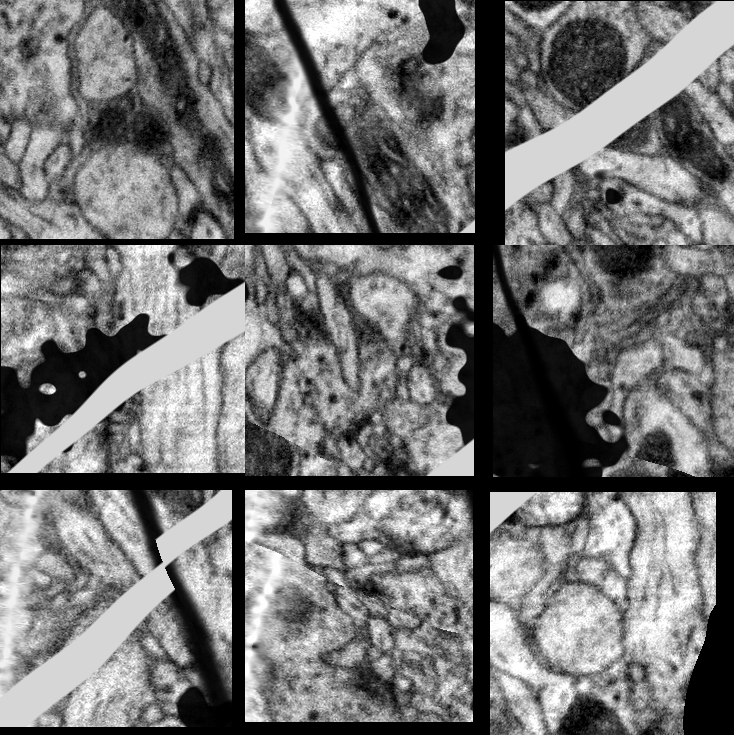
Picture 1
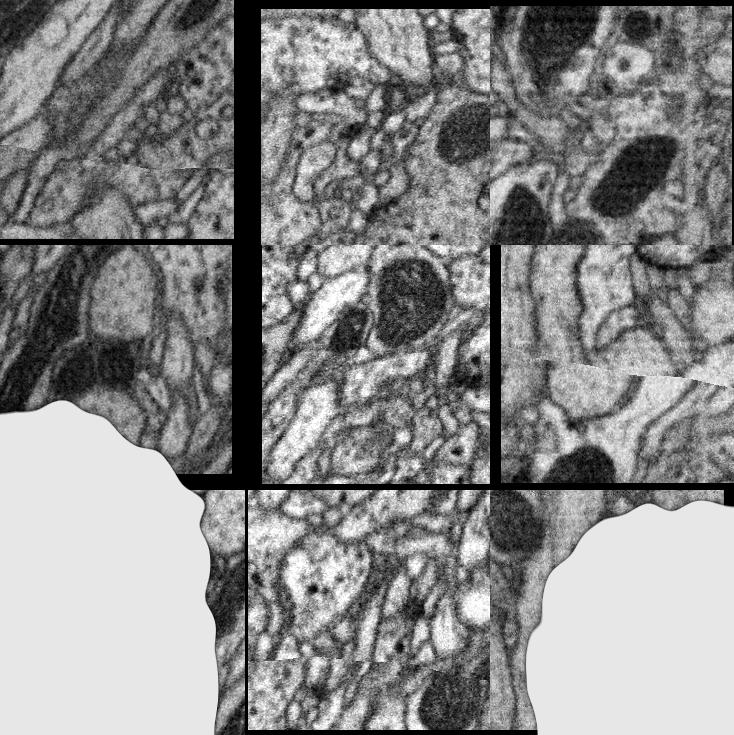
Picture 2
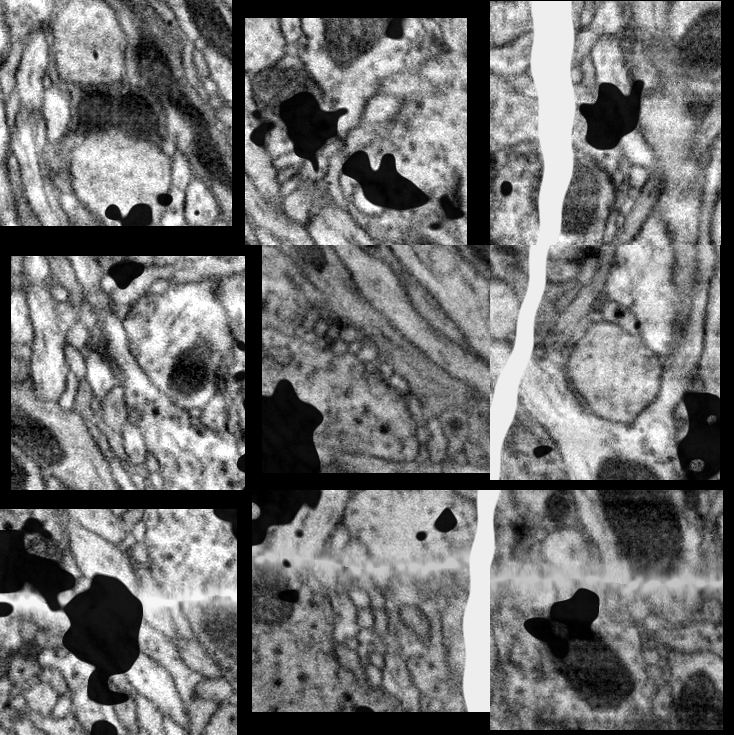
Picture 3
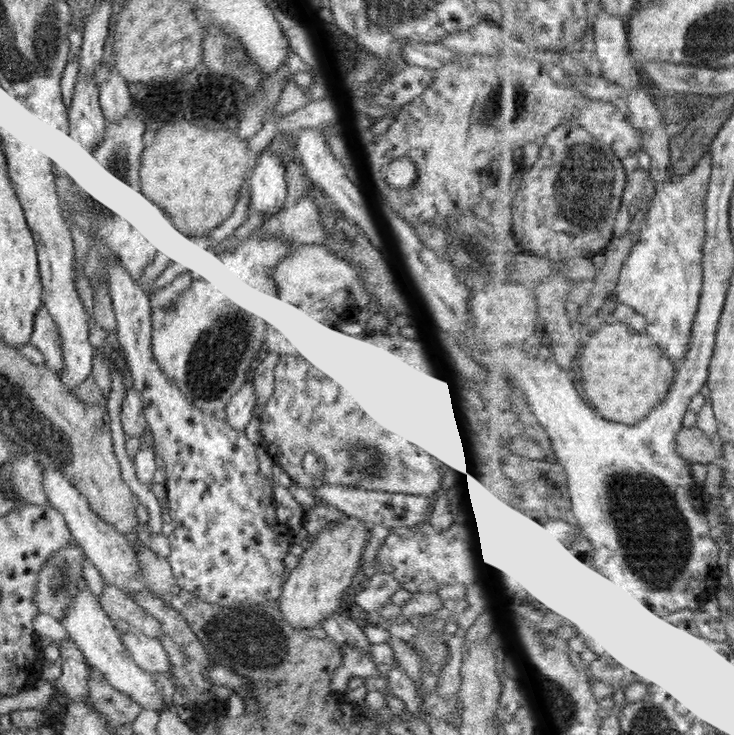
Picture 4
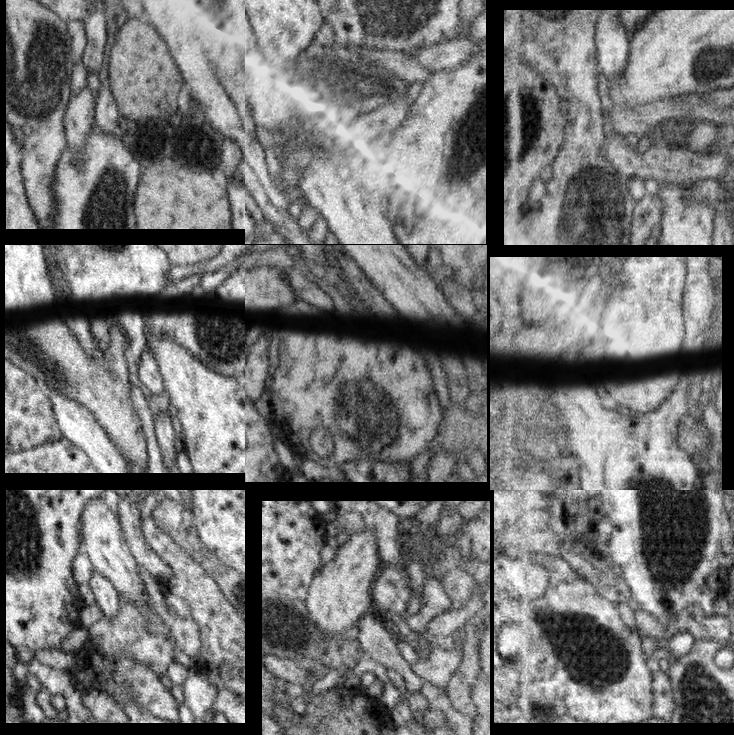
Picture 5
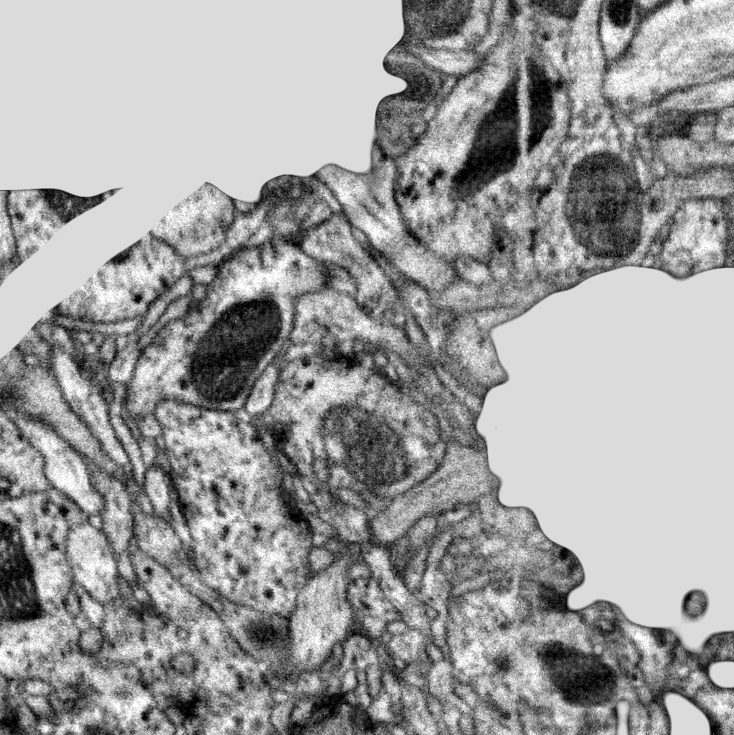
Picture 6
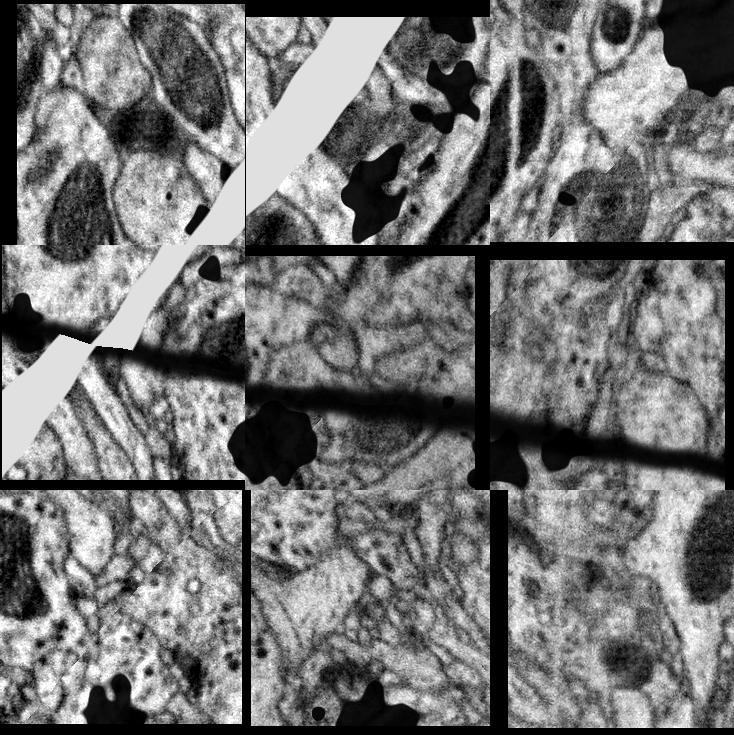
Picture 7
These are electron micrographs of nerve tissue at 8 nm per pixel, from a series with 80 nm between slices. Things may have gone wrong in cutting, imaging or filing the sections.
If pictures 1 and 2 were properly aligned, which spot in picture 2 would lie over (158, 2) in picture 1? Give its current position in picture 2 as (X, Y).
(67, 249)

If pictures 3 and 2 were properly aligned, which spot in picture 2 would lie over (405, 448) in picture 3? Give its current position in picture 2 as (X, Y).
(44, 212)

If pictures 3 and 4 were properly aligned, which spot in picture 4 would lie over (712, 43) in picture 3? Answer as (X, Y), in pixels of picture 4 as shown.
(719, 32)

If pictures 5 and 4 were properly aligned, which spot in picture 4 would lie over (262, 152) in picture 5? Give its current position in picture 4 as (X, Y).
(306, 82)

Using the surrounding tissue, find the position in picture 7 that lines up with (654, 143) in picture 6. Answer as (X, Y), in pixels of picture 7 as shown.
(666, 139)

